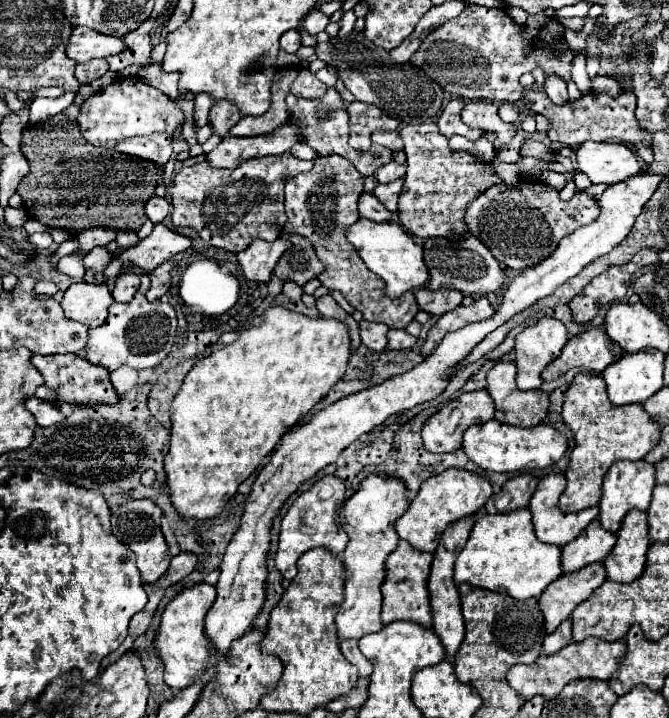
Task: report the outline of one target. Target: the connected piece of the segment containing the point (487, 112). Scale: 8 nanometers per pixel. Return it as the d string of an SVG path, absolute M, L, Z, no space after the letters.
M468 102L466 108L462 110L462 120L470 128L494 132L496 134L496 142L494 142L496 148L510 142L516 134L516 126L504 122L498 116L498 106L494 102Z

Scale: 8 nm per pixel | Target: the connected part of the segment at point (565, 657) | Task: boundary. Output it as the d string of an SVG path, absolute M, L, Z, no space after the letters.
M588 638L584 642L570 642L564 646L564 650L552 654L552 656L538 656L538 660L530 666L526 664L516 664L508 670L508 684L522 696L522 700L532 700L536 694L544 696L546 700L552 700L554 696L560 694L564 684L578 680L578 678L598 678L598 680L610 680L612 672L618 668L618 660L626 652L626 642L624 640L596 640Z

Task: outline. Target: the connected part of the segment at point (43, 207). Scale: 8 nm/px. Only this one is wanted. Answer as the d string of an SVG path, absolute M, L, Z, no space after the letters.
M56 114L44 122L26 126L20 150L30 164L30 172L22 178L18 186L18 194L24 198L24 210L30 218L50 228L60 228L72 234L80 234L88 228L138 232L146 222L144 204L154 196L154 188L162 180L162 168L156 168L146 160L136 160L132 156L124 156L106 148L96 148L82 140L74 132L74 128L78 128L76 120L70 120L66 114Z

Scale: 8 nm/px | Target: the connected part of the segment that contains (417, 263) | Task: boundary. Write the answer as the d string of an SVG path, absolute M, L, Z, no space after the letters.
M360 218L348 228L346 238L354 244L362 262L368 266L368 270L378 274L386 282L386 292L390 298L398 298L408 290L418 290L422 284L428 282L428 270L422 258L422 246L416 240L412 240L410 234L404 232L400 224L396 222L378 224L378 222Z

